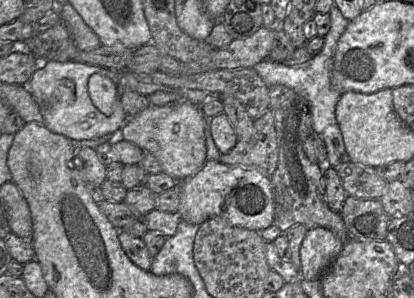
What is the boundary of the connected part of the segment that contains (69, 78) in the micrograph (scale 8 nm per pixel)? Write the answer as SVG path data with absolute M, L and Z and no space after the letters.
M35 59L37 70L27 83L27 90L40 109L44 126L51 132L76 141L90 140L108 134L119 134L125 123L120 99L116 98L114 111L110 116L106 116L93 105L88 93L88 79L98 70L110 73L111 79L117 87L117 71L77 61L56 62Z

